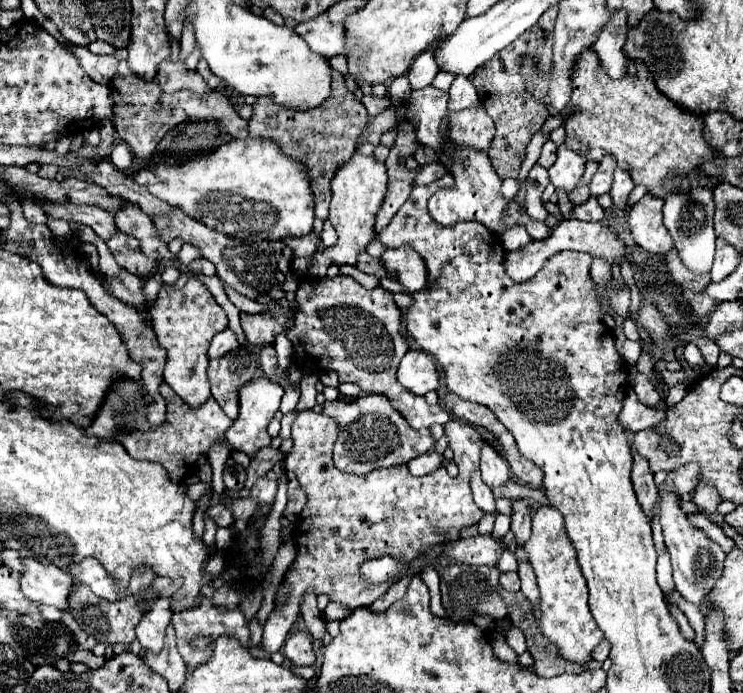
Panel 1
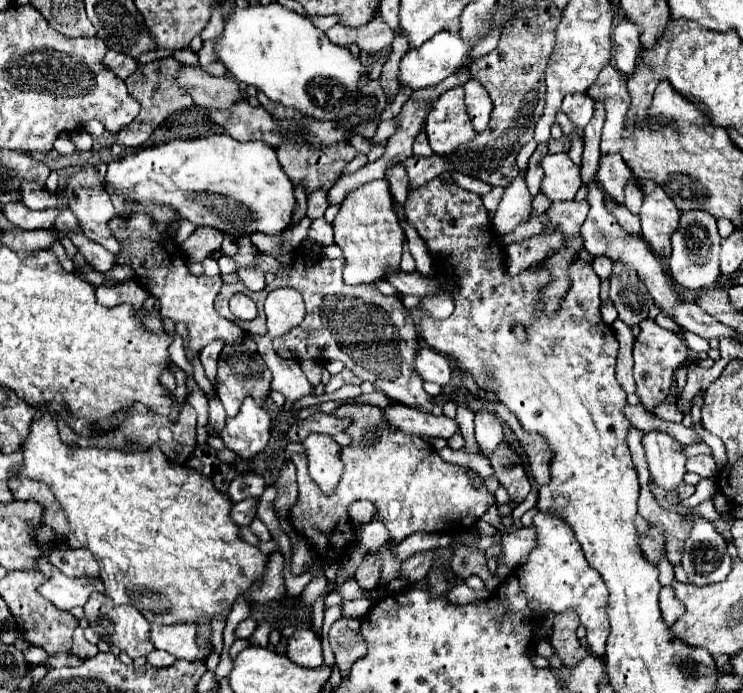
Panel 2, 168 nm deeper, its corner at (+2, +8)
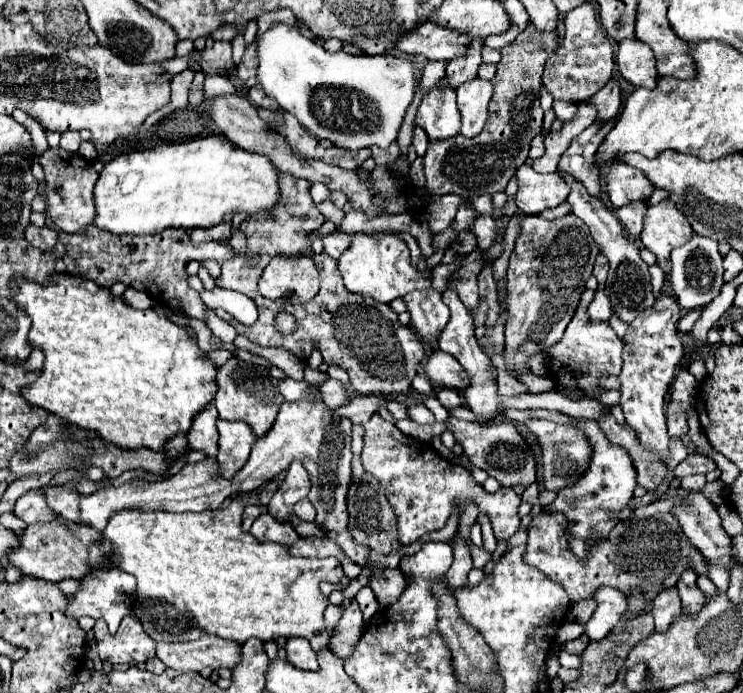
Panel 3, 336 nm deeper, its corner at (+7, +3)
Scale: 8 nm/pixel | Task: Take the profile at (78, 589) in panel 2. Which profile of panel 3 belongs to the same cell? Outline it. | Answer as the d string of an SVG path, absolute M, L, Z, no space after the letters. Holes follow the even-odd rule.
M102 569L102 571L94 571L80 583L82 583L82 589L70 597L68 617L80 619L88 615L92 619L104 619L108 623L110 633L116 635L120 621L132 613L132 605L136 601L136 577L130 573L124 573L122 569Z

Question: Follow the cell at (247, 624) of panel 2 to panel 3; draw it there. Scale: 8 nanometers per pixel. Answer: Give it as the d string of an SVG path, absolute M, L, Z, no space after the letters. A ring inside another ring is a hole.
M202 635L198 641L190 641L190 643L156 643L156 655L166 667L176 671L200 671L204 667L234 669L242 659L242 649L240 643L236 641L214 637L214 635Z

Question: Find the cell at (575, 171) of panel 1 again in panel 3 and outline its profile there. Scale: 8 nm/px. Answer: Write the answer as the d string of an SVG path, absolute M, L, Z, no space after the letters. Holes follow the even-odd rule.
M522 165L516 171L518 193L516 205L524 215L536 215L544 209L558 207L568 197L568 185L558 173L536 173L530 165Z

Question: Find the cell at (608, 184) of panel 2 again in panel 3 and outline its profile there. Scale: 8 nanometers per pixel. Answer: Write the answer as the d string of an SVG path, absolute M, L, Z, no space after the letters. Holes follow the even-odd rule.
M620 161L610 165L610 171L606 175L606 187L614 209L632 201L648 201L654 191L654 185L642 171Z

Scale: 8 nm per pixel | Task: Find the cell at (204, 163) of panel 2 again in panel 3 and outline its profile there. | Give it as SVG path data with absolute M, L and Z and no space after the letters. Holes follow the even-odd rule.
M222 135L162 143L104 165L96 187L94 223L114 235L162 233L168 227L214 227L230 213L254 215L276 205L278 173L264 155L248 153Z

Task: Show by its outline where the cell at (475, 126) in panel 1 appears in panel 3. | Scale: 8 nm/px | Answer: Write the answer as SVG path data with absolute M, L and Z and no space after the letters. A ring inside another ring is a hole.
M476 77L472 83L464 83L456 91L457 105L462 115L460 133L464 137L476 137L488 117L488 101L494 95L494 87L490 81Z

